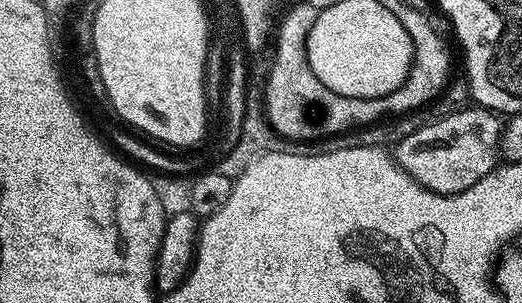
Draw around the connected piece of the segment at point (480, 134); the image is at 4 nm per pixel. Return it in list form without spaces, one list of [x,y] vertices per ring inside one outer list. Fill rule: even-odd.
[[[471,106],[416,130],[416,134],[408,134],[408,138],[396,145],[392,155],[420,186],[436,194],[460,194],[498,167],[503,127],[499,113]]]

